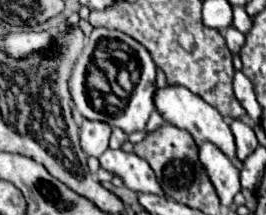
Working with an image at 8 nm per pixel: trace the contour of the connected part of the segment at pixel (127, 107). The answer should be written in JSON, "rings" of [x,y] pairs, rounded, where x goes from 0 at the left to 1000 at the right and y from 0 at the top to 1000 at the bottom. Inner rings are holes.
{"rings":[[[353,130],[286,307],[278,307],[278,335],[271,335],[271,372],[263,372],[263,428],[271,428],[271,465],[286,484],[286,512],[301,540],[316,540],[323,558],[368,558],[368,567],[398,567],[414,586],[436,586],[451,605],[466,605],[474,623],[496,623],[496,614],[526,614],[549,595],[549,567],[556,567],[556,540],[571,530],[579,512],[579,484],[571,484],[571,428],[586,428],[586,307],[571,288],[571,260],[556,251],[556,233],[496,186],[489,167],[474,167],[466,149],[444,149],[444,140],[398,140],[398,130]],[[376,186],[451,186],[466,205],[481,205],[504,251],[511,251],[511,279],[526,298],[526,372],[519,391],[504,400],[504,419],[474,447],[474,456],[444,456],[429,447],[414,419],[368,419],[368,409],[331,409],[331,279],[346,270],[346,242],[361,233],[361,205]]]}

